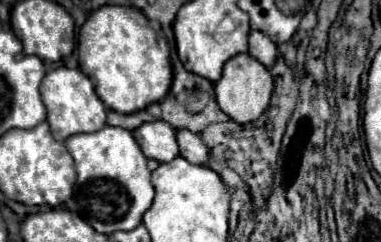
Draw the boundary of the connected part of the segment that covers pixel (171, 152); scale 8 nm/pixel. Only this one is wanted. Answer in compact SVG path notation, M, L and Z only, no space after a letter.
M151 121L143 123L139 129L133 131L141 151L149 159L157 159L159 163L173 161L179 155L175 129L165 121Z

